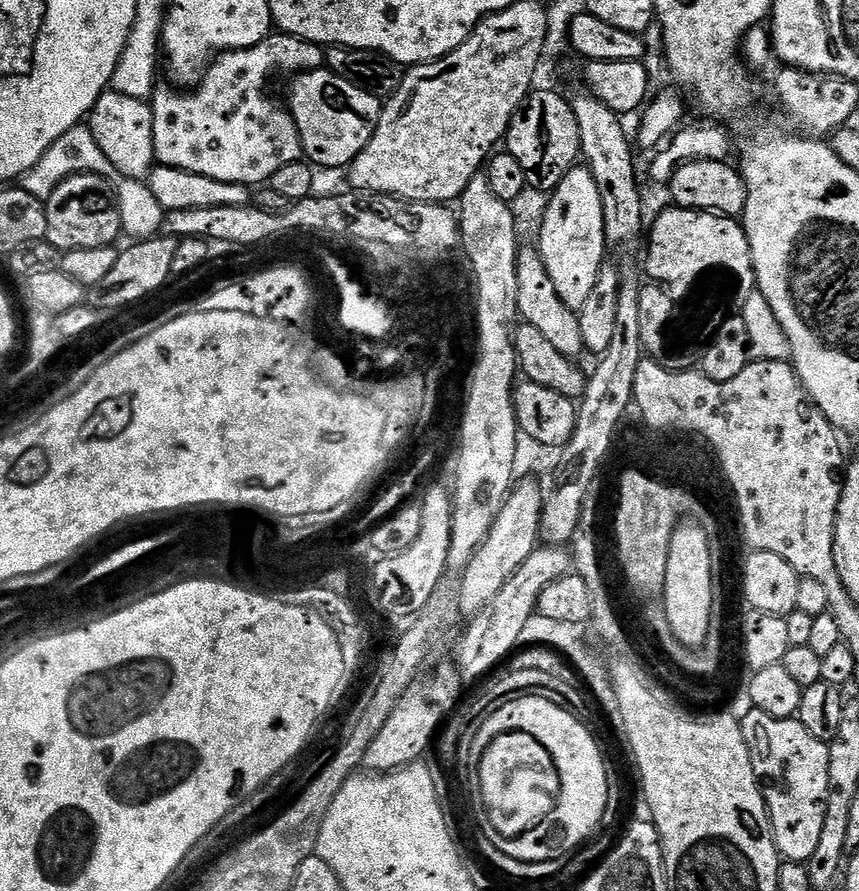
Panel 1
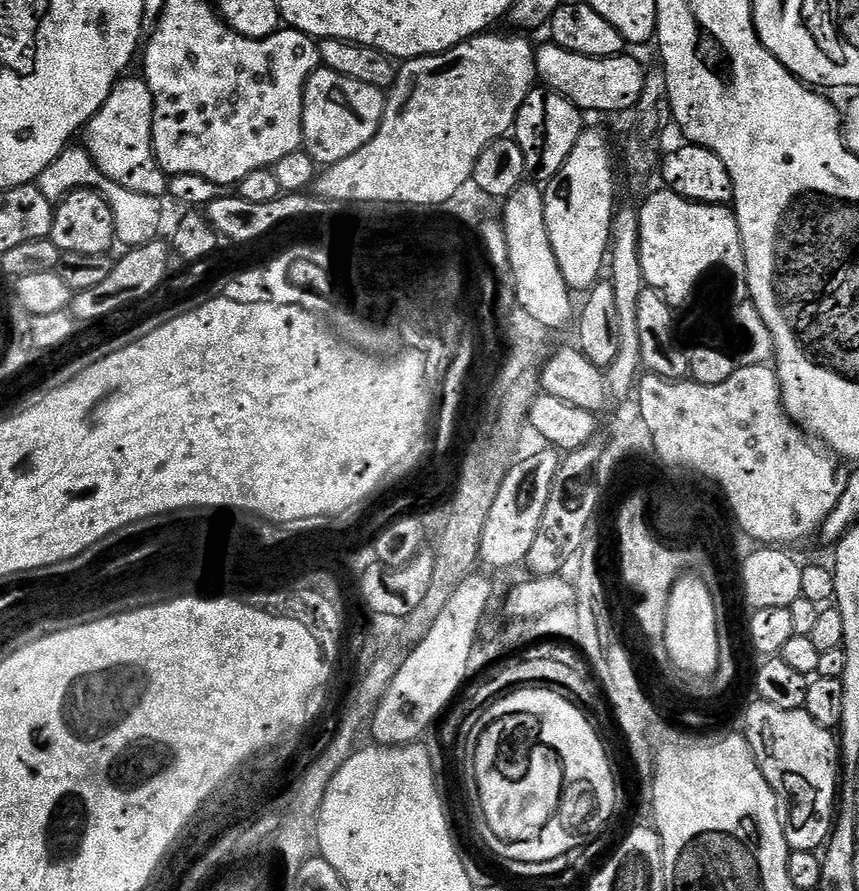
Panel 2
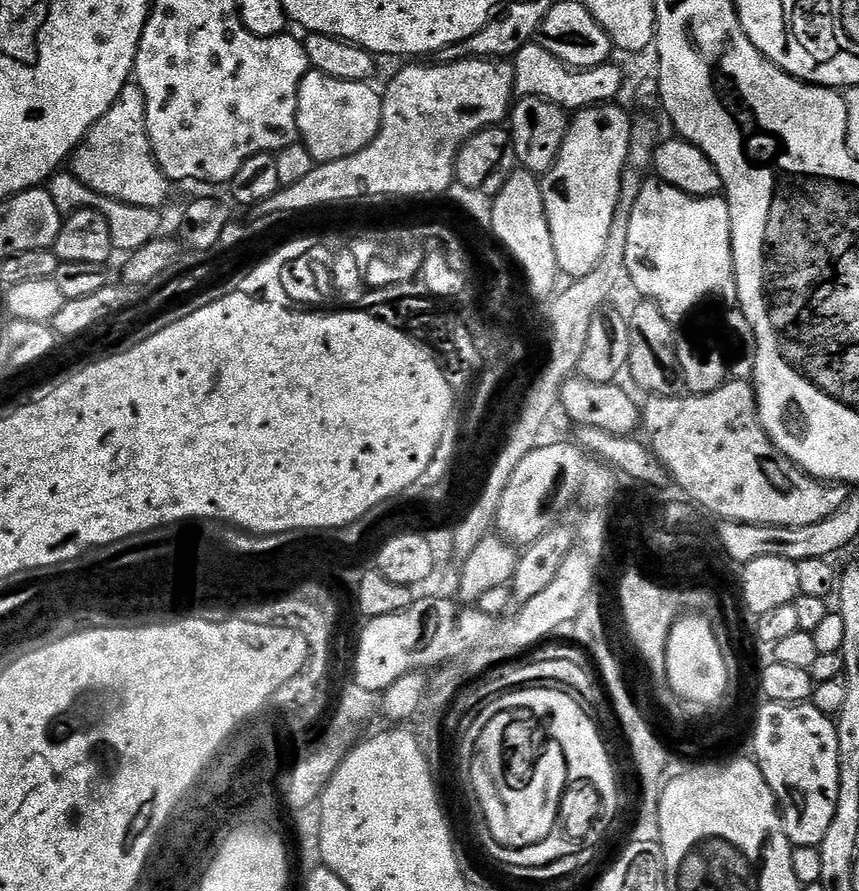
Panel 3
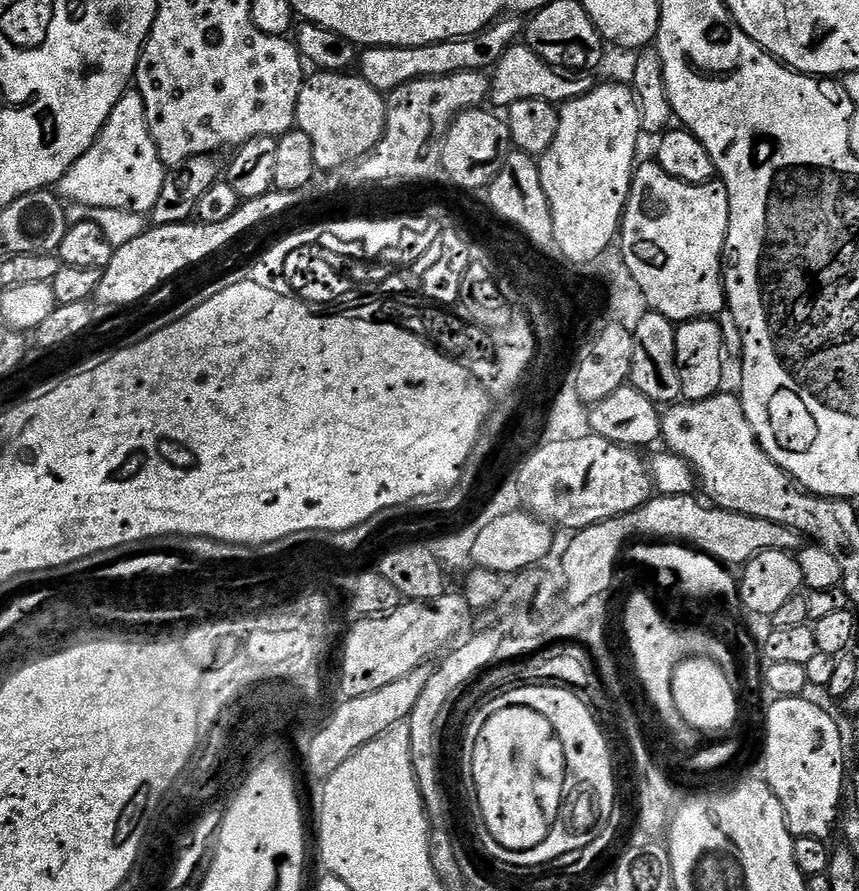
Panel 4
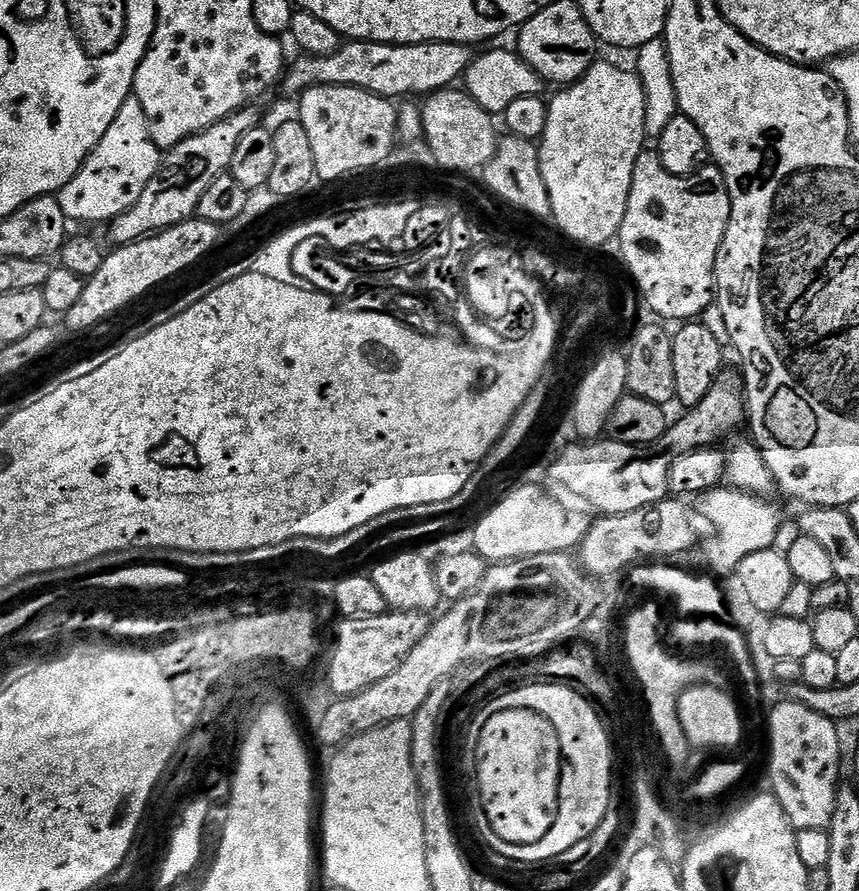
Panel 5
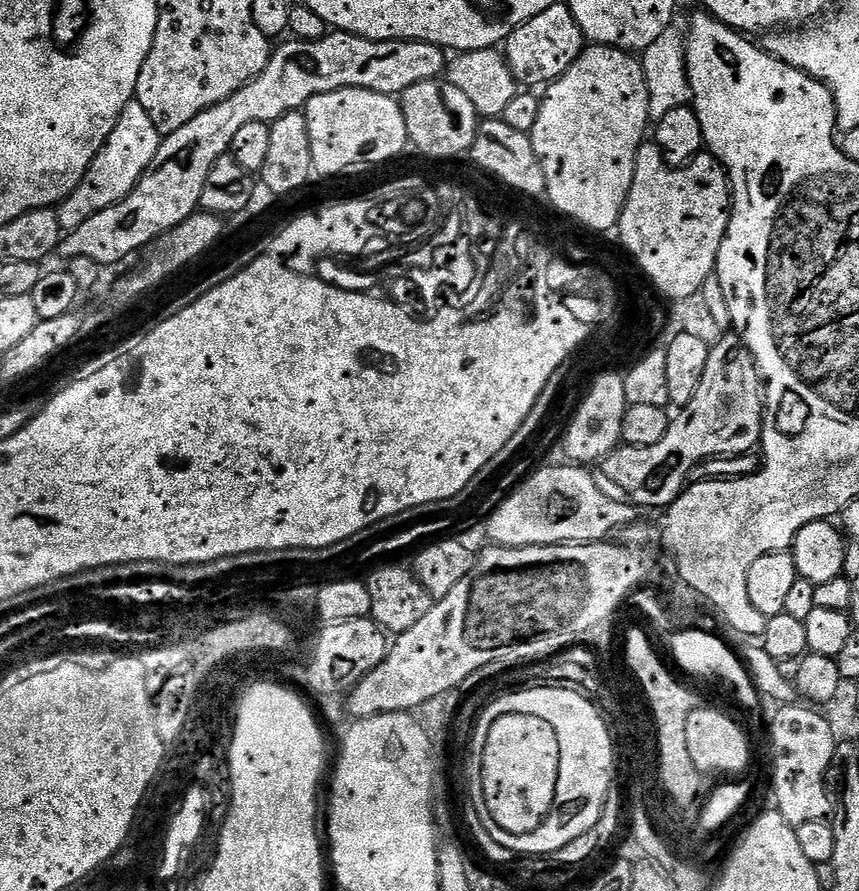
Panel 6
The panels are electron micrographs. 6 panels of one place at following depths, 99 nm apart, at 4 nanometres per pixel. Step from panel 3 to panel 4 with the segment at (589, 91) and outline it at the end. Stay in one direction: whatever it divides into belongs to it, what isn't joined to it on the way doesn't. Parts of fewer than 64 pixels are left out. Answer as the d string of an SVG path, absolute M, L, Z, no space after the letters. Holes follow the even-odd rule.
M517 42L510 50L506 50L506 54L496 63L491 73L490 100L491 103L496 103L495 107L500 110L507 110L514 102L522 102L526 98L538 98L560 106L566 100L573 100L589 92L594 87L592 78L588 74L568 75L551 68L546 61L538 58L538 54L534 54L534 50L528 48L527 43Z

